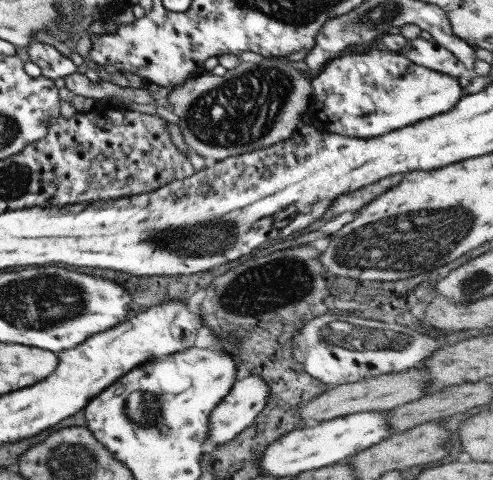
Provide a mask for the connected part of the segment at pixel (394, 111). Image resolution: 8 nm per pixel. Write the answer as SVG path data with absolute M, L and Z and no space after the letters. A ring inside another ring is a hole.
M371 49L358 54L339 54L326 62L326 65L310 79L313 96L305 114L310 118L309 125L325 133L334 132L337 135L359 139L373 138L453 108L463 95L457 79L447 73L413 64L397 52L390 54L387 50Z

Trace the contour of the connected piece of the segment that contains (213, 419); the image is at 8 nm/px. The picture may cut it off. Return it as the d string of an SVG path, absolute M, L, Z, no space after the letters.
M255 374L236 380L229 393L209 412L207 440L216 445L233 442L239 432L253 423L268 395L267 384Z

